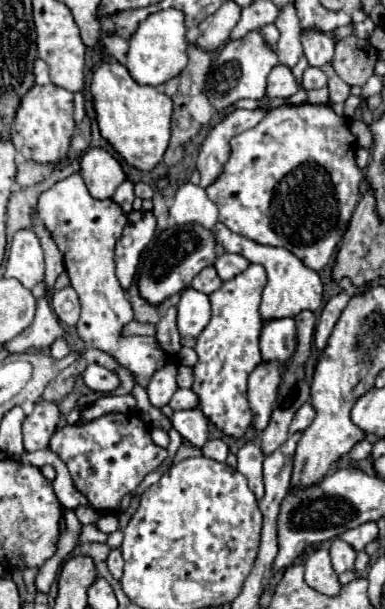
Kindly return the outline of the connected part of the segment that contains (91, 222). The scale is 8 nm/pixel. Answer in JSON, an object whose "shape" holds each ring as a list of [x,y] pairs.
{"shape":[[[81,173],[55,183],[47,189],[37,203],[37,213],[53,241],[57,237],[57,247],[65,259],[65,271],[69,273],[71,285],[81,301],[81,319],[77,323],[77,333],[83,341],[93,341],[97,349],[115,357],[115,361],[135,375],[135,383],[141,387],[149,385],[155,371],[167,363],[177,363],[175,355],[163,353],[155,337],[123,337],[123,325],[133,321],[133,311],[127,301],[123,287],[115,277],[113,249],[115,241],[121,237],[123,225],[127,223],[125,213],[111,199],[97,201],[89,195]]]}

